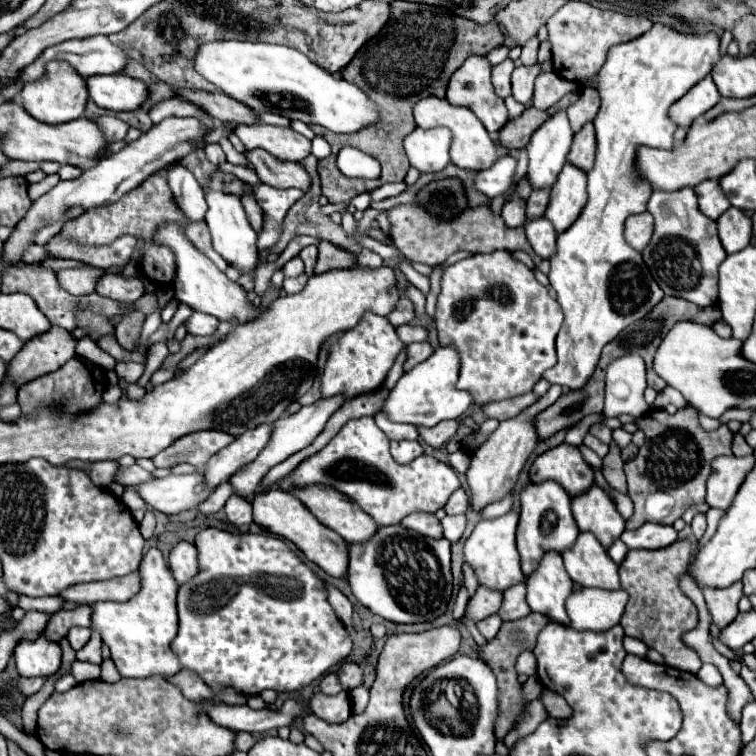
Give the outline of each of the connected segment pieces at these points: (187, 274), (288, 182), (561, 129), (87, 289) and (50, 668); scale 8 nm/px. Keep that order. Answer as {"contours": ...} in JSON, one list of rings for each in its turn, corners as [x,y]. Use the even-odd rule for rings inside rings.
{"contours":[[[[166,225],[158,229],[158,235],[154,239],[158,239],[158,243],[166,243],[176,253],[178,269],[176,269],[176,281],[172,287],[176,299],[180,299],[182,303],[188,303],[196,311],[214,315],[220,321],[234,321],[238,325],[254,321],[258,315],[262,315],[264,307],[262,305],[254,307],[254,303],[248,301],[248,293],[236,281],[230,281],[226,273],[220,271],[206,255],[198,253],[194,245],[182,235],[182,229],[178,225]]],[[[252,149],[244,151],[246,159],[254,165],[254,171],[258,173],[262,183],[268,183],[272,187],[288,189],[288,187],[298,187],[306,191],[310,187],[310,177],[306,177],[306,171],[302,169],[300,163],[284,163],[274,159],[274,155],[262,151],[262,149]]],[[[556,111],[550,119],[536,129],[528,143],[528,179],[534,189],[552,187],[558,171],[562,171],[574,131],[568,123],[566,111]]],[[[84,265],[84,267],[76,267],[76,269],[58,269],[56,279],[62,289],[70,291],[70,295],[90,295],[90,293],[94,293],[96,279],[102,273],[104,271],[98,267]]],[[[40,633],[36,639],[22,639],[14,649],[18,673],[22,677],[54,675],[60,667],[60,645]]]]}

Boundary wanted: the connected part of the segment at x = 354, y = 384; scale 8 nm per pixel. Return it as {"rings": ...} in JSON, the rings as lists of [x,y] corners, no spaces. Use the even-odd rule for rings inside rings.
{"rings":[[[366,315],[362,323],[350,331],[346,331],[330,349],[324,373],[322,373],[322,397],[332,397],[338,393],[346,393],[348,397],[356,397],[362,393],[370,393],[378,389],[390,367],[394,365],[398,353],[404,343],[398,339],[394,327],[386,317]]]}

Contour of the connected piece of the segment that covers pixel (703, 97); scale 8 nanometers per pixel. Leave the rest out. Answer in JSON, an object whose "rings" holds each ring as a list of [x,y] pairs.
{"rings":[[[708,75],[702,81],[698,81],[684,97],[680,97],[674,103],[674,107],[670,107],[670,117],[674,119],[676,125],[688,129],[690,123],[702,113],[706,113],[710,107],[714,107],[718,99],[720,99],[720,93]]]}

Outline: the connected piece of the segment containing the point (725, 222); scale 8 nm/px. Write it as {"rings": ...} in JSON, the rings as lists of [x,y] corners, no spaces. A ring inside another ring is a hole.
{"rings":[[[730,207],[718,219],[718,235],[726,253],[736,253],[750,243],[752,219],[738,207]]]}

